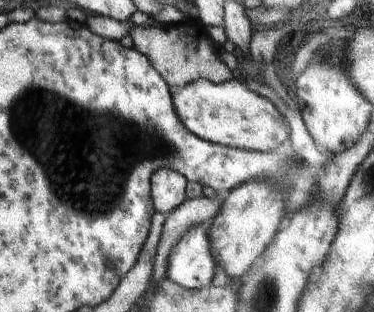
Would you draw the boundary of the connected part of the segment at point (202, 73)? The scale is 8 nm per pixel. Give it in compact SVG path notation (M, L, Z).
M184 19L177 24L166 23L161 27L134 25L132 30L134 47L153 61L162 77L174 88L183 88L202 78L214 83L224 83L230 79L232 71L220 59L216 44L210 39L209 26L198 19Z

